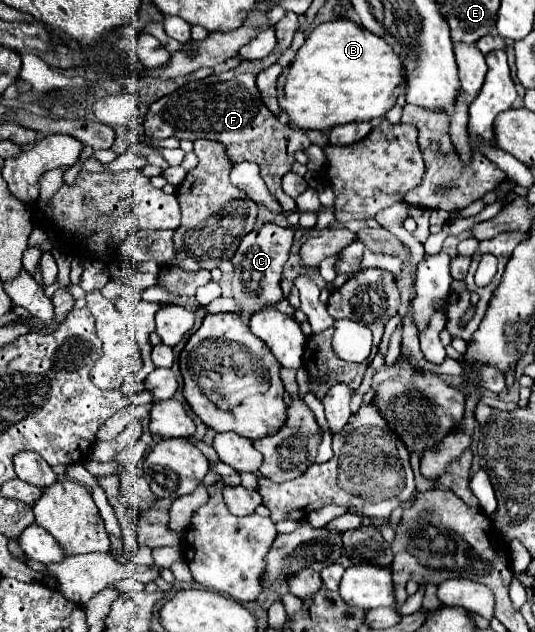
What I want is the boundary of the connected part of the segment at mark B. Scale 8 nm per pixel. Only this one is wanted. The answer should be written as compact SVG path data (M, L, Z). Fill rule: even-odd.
M336 19L312 29L306 43L298 49L294 63L288 69L284 83L282 111L294 127L330 131L332 145L352 145L364 139L372 125L344 125L352 121L382 119L396 105L396 99L406 93L402 61L392 47L378 35L366 31L350 19ZM338 125L338 127L336 127Z

